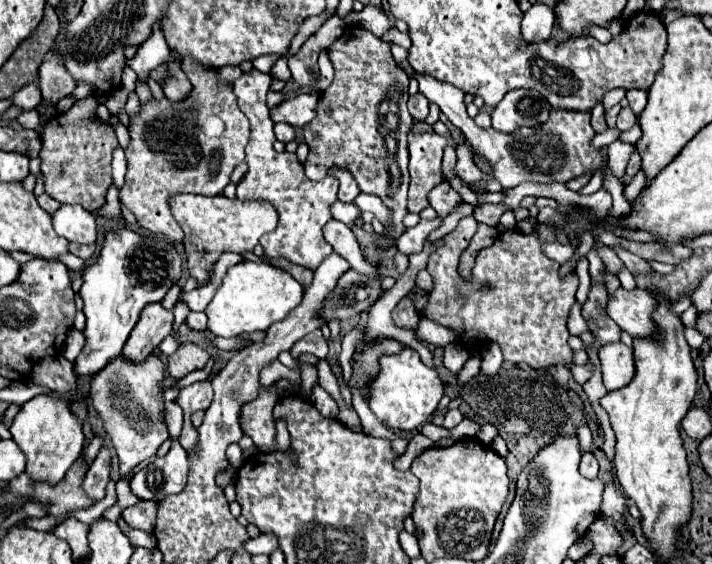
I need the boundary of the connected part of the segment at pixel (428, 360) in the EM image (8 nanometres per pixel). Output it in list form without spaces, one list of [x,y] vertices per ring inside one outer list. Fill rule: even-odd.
[[[425,244],[425,248],[423,248],[423,252],[421,252],[421,254],[411,254],[411,256],[409,256],[409,268],[405,270],[405,274],[401,274],[401,278],[395,282],[395,286],[393,286],[391,290],[385,290],[385,294],[381,296],[381,300],[377,300],[377,304],[373,304],[373,308],[369,310],[369,318],[367,318],[367,324],[365,324],[365,334],[363,334],[363,338],[355,344],[355,352],[363,352],[365,344],[369,344],[369,342],[385,340],[385,338],[393,338],[393,340],[399,340],[401,344],[411,346],[411,348],[417,350],[422,358],[422,362],[425,365],[434,368],[433,355],[426,345],[415,338],[415,330],[399,328],[399,326],[395,326],[395,322],[391,320],[391,310],[393,310],[393,308],[397,306],[397,302],[399,302],[403,296],[407,296],[407,294],[409,294],[409,290],[415,286],[417,272],[419,272],[419,270],[423,270],[423,268],[427,266],[427,258],[429,258],[429,254],[431,254],[431,252],[433,252],[433,244]]]

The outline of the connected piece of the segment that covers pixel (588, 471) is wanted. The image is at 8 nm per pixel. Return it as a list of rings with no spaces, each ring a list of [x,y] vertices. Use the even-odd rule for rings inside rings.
[[[585,452],[583,458],[581,458],[581,466],[579,466],[579,472],[585,476],[585,478],[597,478],[597,472],[599,472],[599,464],[595,460],[593,454]]]

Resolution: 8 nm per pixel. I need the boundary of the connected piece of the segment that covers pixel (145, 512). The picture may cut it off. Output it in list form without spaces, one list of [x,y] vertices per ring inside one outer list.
[[[139,502],[135,506],[123,508],[121,516],[131,528],[153,532],[153,524],[155,524],[155,516],[157,516],[157,504],[155,502]]]

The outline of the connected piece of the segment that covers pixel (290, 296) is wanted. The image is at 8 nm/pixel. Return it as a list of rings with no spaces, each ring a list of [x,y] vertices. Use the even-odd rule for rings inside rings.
[[[239,262],[235,266],[231,266],[223,278],[223,282],[219,284],[219,288],[215,290],[213,300],[207,304],[205,314],[207,314],[207,330],[215,336],[223,336],[223,338],[233,338],[233,336],[241,336],[241,334],[249,334],[255,330],[267,330],[273,322],[283,320],[299,302],[303,296],[303,286],[285,270],[281,268],[273,268],[267,262]]]

